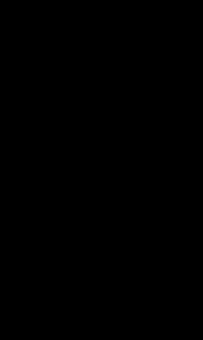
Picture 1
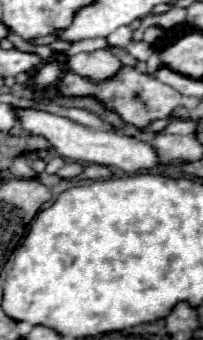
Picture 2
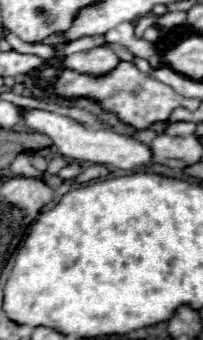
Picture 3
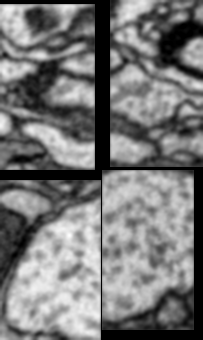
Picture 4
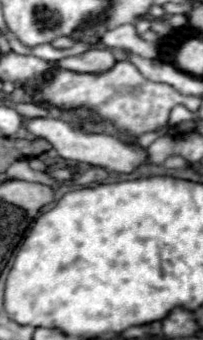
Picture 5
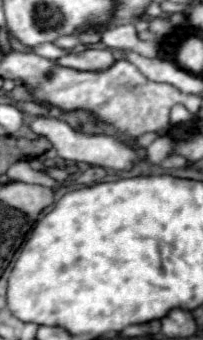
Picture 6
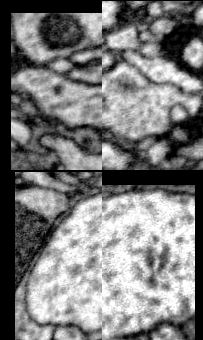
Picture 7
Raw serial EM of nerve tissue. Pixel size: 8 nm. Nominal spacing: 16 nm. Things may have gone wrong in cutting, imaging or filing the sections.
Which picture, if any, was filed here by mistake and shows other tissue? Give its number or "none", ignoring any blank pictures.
none

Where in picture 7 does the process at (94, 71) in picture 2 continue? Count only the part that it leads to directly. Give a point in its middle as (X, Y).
(97, 73)

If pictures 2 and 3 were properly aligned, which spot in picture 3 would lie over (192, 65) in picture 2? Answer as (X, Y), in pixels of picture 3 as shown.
(192, 67)

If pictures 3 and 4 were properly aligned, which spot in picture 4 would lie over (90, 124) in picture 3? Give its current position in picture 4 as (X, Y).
(84, 133)

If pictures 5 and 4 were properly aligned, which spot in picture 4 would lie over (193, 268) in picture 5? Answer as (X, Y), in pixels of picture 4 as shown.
(182, 255)

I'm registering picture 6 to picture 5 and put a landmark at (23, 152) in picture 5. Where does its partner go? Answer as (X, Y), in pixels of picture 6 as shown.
(24, 151)

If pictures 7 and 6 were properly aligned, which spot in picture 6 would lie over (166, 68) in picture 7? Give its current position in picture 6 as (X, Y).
(165, 68)

